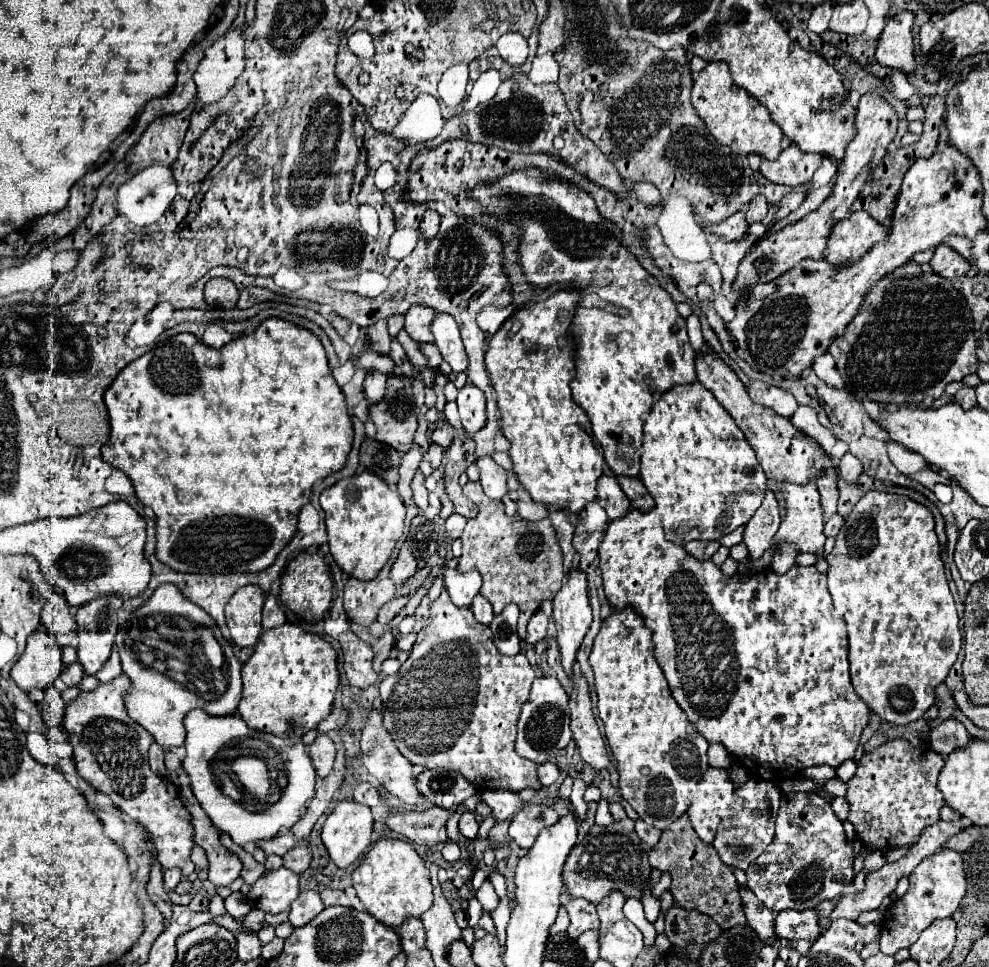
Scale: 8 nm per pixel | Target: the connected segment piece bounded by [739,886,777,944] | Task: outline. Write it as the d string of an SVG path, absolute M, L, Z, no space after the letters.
M741 886L739 892L741 892L741 902L743 902L743 912L745 912L747 924L759 934L759 938L763 938L763 940L767 940L767 944L771 944L777 938L775 930L773 930L773 924L775 924L773 912L767 906L763 906L747 886Z

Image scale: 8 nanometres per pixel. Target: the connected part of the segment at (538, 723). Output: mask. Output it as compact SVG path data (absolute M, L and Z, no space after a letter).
M555 676L535 678L533 688L531 688L531 696L523 704L523 710L519 716L519 734L517 734L517 742L515 742L517 754L527 760L533 760L537 764L547 762L547 760L555 760L557 752L561 748L565 748L571 740L567 708L569 708L569 696L561 688L561 684Z

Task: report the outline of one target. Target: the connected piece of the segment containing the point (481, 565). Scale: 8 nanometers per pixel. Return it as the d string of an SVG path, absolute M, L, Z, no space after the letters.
M467 482L463 494L473 500L479 508L477 518L467 520L467 526L461 534L463 554L459 558L459 572L477 570L483 576L481 594L493 604L497 614L507 604L517 604L521 610L519 618L519 638L527 638L527 622L539 610L541 602L553 598L563 586L563 552L557 544L555 530L549 518L539 522L527 522L519 516L509 518L501 500L491 500L485 496L479 482Z

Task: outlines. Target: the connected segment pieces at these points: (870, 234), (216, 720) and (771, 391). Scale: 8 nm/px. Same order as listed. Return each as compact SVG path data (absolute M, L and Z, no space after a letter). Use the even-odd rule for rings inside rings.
M853 212L849 218L837 220L827 240L827 260L833 264L861 258L871 244L885 240L887 230L867 212Z
M191 710L185 716L185 728L187 728L187 740L185 740L187 756L183 760L183 770L189 776L191 790L193 790L195 798L199 800L201 808L207 812L207 816L215 824L215 828L225 832L225 834L229 834L235 844L239 844L239 846L255 844L259 840L273 838L279 830L291 828L299 820L301 812L305 810L307 800L311 800L315 796L315 768L311 764L311 758L309 758L303 742L289 742L289 740L281 740L281 738L277 738L273 734L251 730L251 728L247 728L247 724L237 714L231 714L231 716L209 716L203 710ZM243 736L261 738L261 740L269 742L273 748L277 748L281 758L283 758L283 766L287 770L287 778L289 780L287 780L287 788L285 788L283 796L279 798L279 802L271 804L265 812L247 812L241 804L237 804L229 796L225 796L221 792L221 788L217 786L217 782L213 780L213 774L209 770L209 760L213 758L213 754L219 748L223 748L229 740L243 738Z
M757 380L747 390L749 390L749 396L757 404L773 408L779 416L789 418L797 408L797 400L783 388L777 388L777 386L771 386L771 384L765 384L765 382Z

